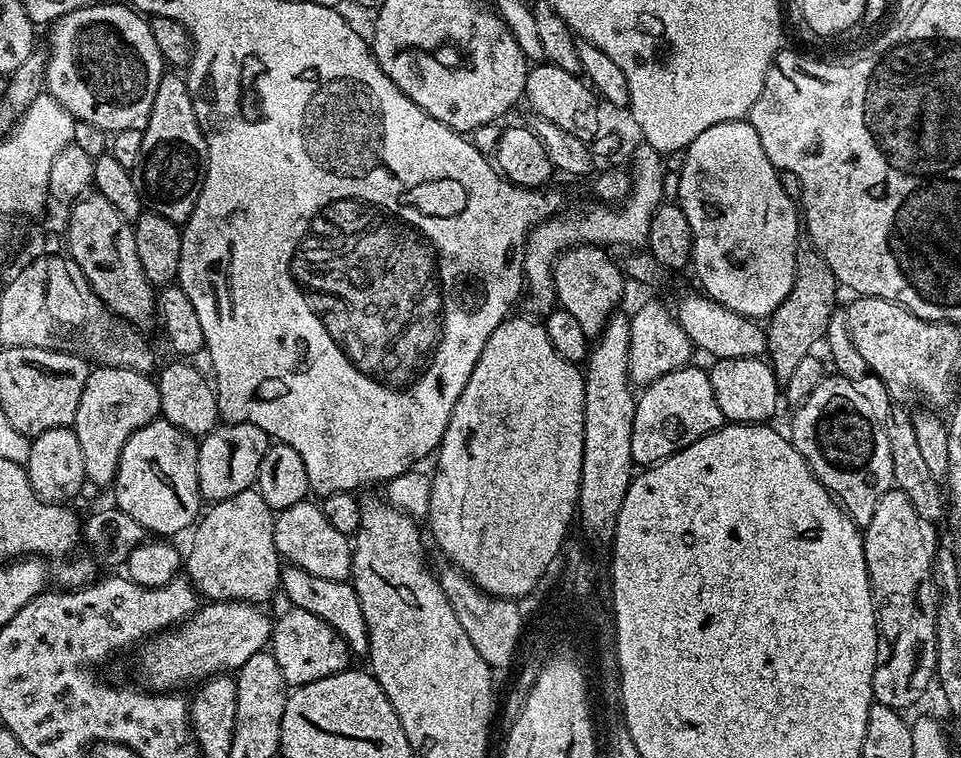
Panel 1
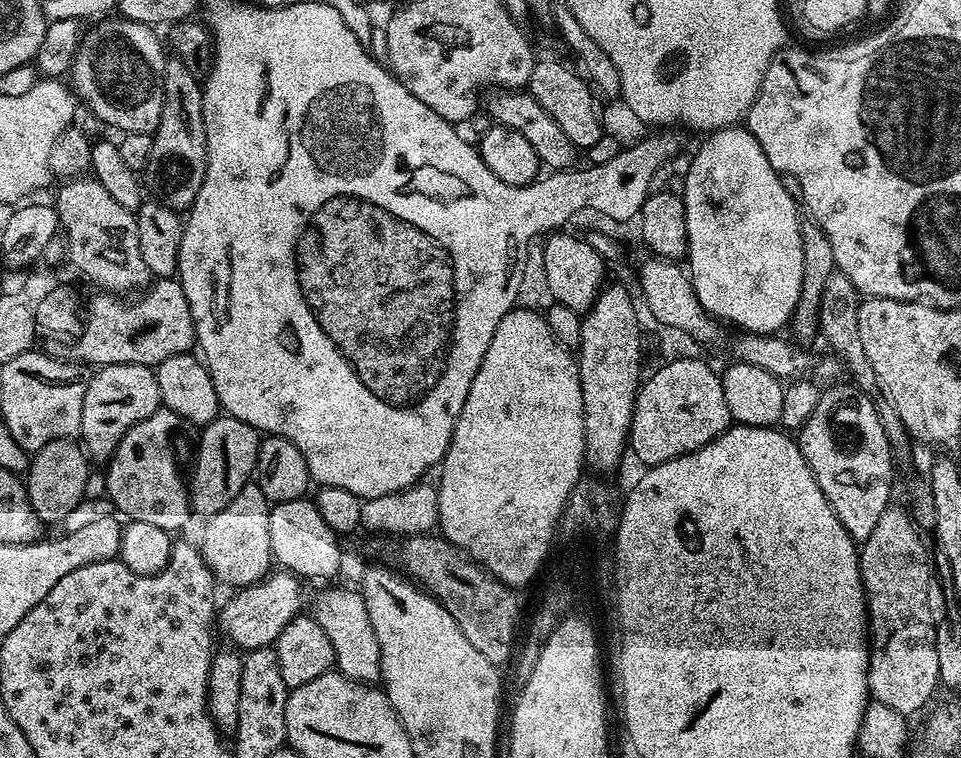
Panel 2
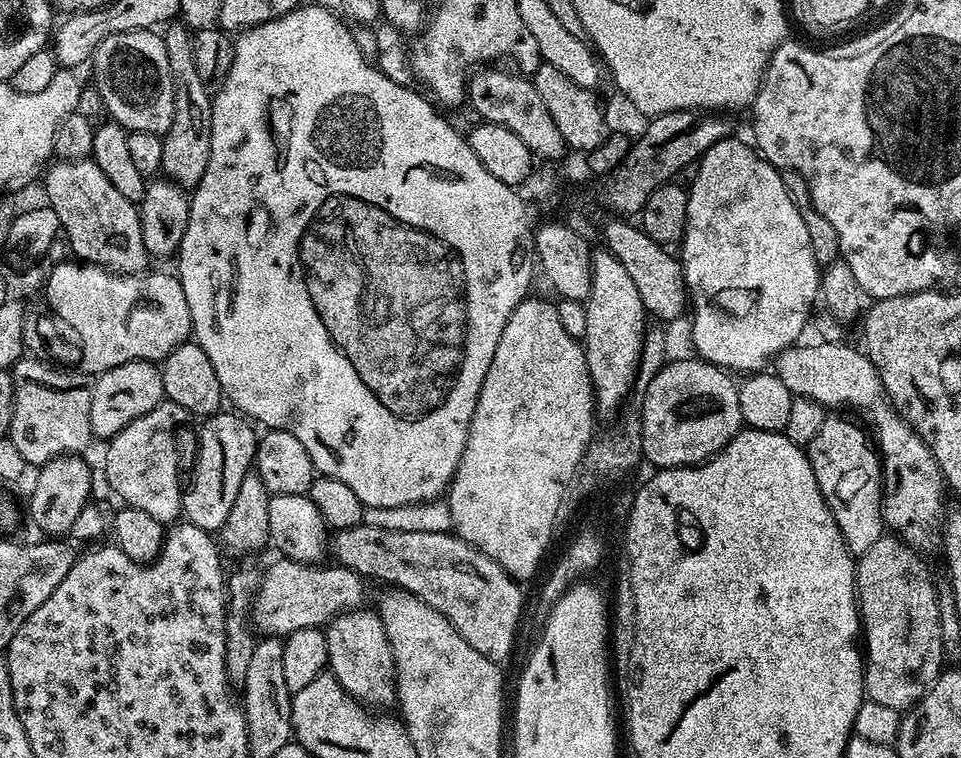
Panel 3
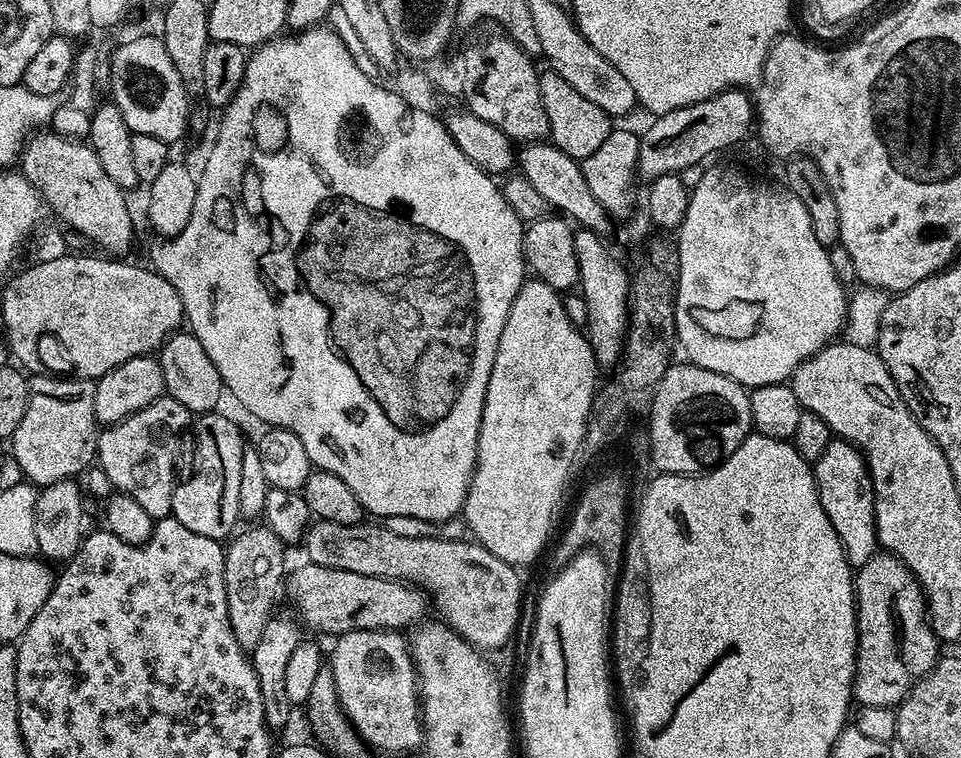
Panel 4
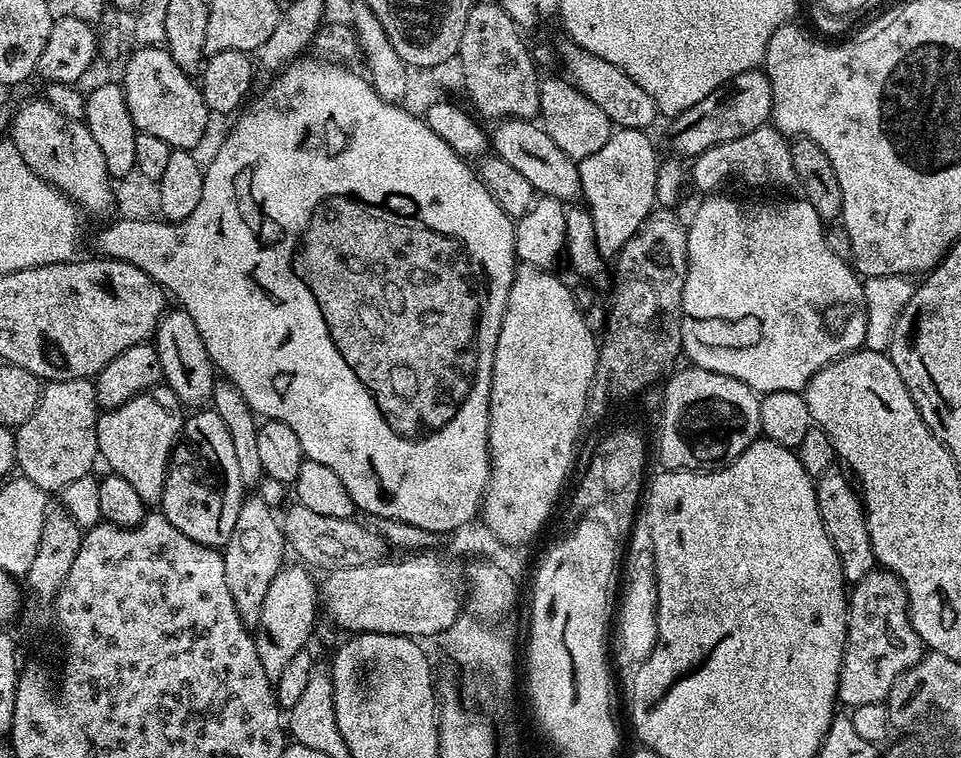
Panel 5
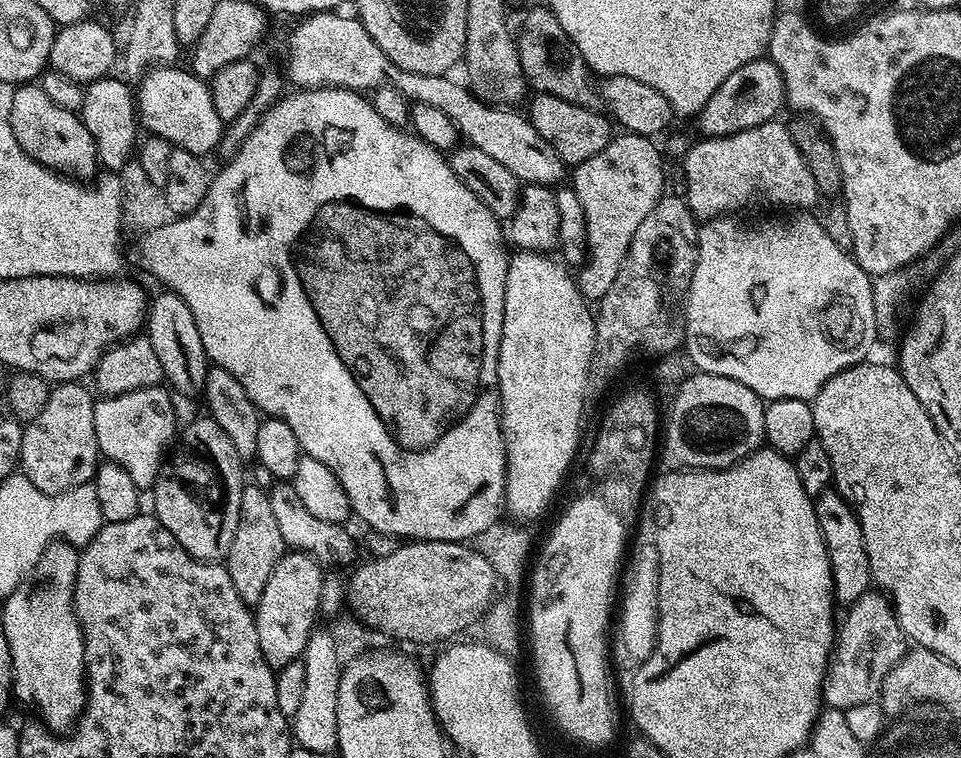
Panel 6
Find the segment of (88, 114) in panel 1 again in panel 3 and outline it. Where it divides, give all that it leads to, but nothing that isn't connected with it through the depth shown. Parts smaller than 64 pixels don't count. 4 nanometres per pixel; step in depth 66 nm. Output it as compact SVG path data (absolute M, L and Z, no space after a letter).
M137 26L124 33L102 38L90 59L92 80L100 95L103 111L129 132L146 130L160 136L174 122L174 82L166 54L164 37L159 31Z

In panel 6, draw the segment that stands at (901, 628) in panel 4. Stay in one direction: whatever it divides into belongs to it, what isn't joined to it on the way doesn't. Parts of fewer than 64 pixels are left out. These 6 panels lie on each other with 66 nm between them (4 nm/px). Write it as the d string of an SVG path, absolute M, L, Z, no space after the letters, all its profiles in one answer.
M869 590L862 594L862 598L847 605L845 612L848 613L842 616L842 623L836 633L822 697L827 707L841 710L876 700L883 680L910 648L904 631L900 629L896 612L883 592Z

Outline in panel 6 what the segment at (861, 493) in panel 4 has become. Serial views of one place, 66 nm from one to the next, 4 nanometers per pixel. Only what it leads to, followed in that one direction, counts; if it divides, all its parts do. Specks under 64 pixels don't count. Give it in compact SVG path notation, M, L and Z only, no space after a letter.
M829 490L815 497L816 517L826 542L826 550L832 567L832 595L835 603L841 606L853 604L862 594L870 590L873 583L870 562L866 558L866 542L862 538L862 526L856 512L840 497L840 493Z

